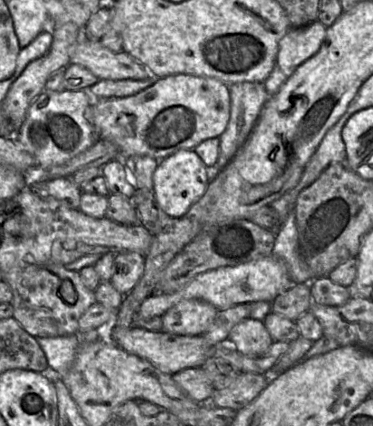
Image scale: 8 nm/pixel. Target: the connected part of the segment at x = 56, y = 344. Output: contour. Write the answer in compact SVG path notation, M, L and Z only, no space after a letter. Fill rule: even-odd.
M76 334L62 337L34 337L43 350L48 369L55 371L62 378L72 366L79 340Z

